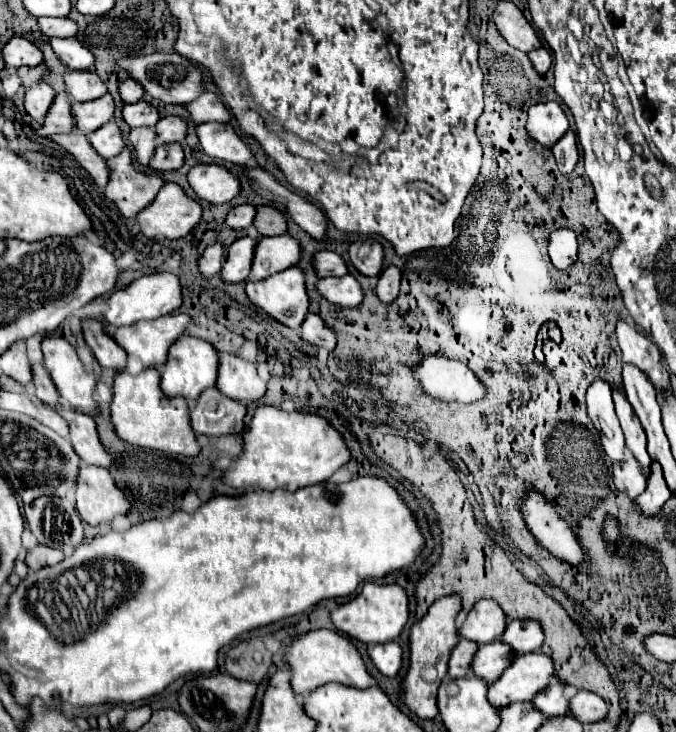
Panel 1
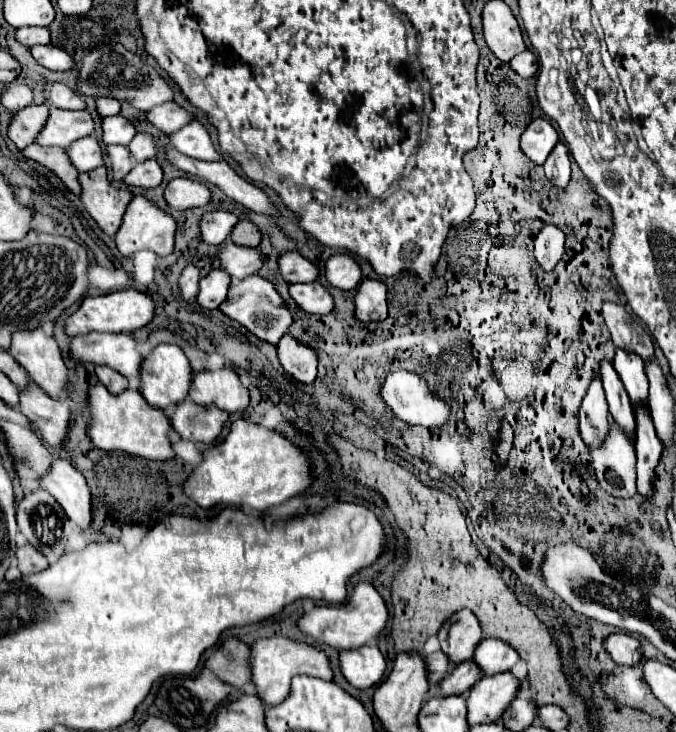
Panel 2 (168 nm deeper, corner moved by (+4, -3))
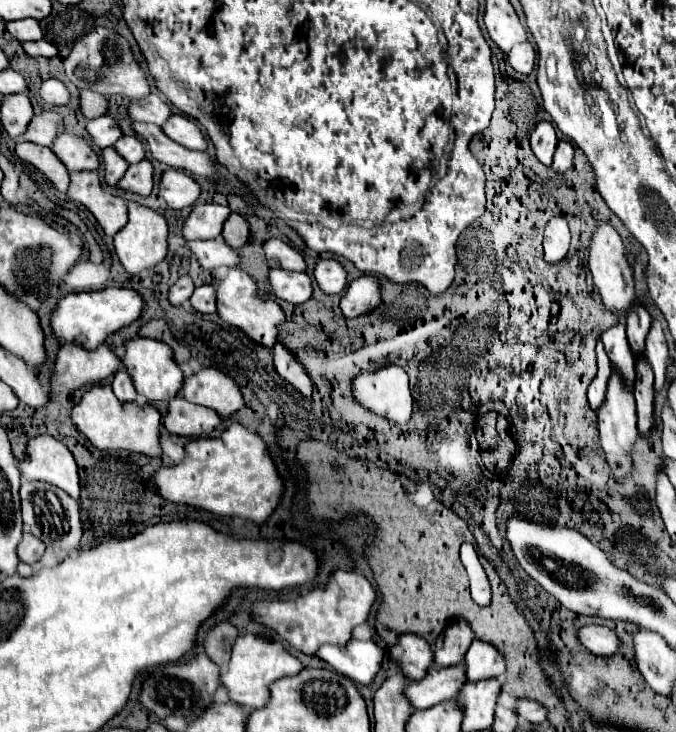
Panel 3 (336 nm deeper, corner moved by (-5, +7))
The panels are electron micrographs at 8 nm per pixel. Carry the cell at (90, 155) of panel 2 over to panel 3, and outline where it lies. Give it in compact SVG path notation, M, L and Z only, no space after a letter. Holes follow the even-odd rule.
M61 132L53 142L53 152L63 160L63 164L67 164L69 172L99 168L99 156L91 148L91 144L77 134Z

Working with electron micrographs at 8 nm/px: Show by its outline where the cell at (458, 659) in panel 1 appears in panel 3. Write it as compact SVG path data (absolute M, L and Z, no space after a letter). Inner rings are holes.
M415 634L399 636L399 644L405 650L405 654L399 662L405 676L409 676L411 680L421 680L423 676L427 676L429 668L435 662L431 644L427 640L423 640L421 636L415 636Z

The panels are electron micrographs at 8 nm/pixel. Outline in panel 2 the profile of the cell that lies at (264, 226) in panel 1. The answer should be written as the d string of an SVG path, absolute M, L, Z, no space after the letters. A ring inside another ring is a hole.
M240 220L236 226L234 226L234 230L232 230L232 234L230 234L230 240L234 242L234 244L238 244L238 246L258 246L260 244L260 232L258 232L258 228L250 222L250 220Z

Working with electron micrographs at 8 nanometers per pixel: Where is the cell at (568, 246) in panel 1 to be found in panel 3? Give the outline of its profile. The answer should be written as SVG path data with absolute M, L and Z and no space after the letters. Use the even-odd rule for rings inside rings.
M553 218L549 220L545 228L543 248L545 248L545 260L547 262L561 262L569 250L569 226L565 218Z

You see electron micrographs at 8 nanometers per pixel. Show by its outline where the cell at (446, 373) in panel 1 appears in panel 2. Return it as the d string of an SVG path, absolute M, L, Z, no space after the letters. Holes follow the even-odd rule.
M404 370L390 372L386 376L386 380L380 388L380 398L386 404L386 408L390 408L398 420L402 420L404 424L410 424L410 426L426 426L426 428L440 426L448 420L448 414L450 414L450 404L444 400L438 400L426 388L426 382L422 376L412 374L412 372L404 372Z

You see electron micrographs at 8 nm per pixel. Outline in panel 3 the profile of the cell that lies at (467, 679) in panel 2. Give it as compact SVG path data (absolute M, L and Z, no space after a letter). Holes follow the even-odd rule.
M463 662L447 668L435 666L423 680L411 682L407 686L407 698L411 700L413 708L429 708L439 702L455 698L465 682L467 676Z

